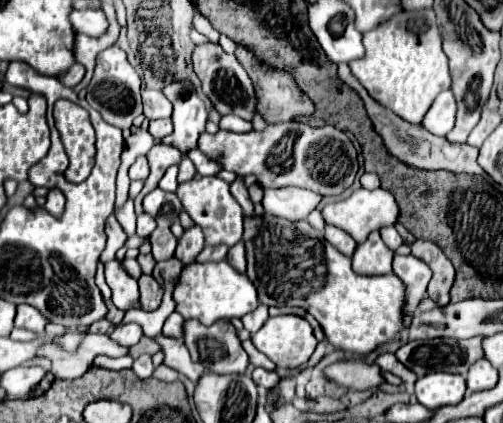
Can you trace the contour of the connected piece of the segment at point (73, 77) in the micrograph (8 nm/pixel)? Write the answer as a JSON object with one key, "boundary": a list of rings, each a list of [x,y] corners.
{"boundary":[[[74,63],[70,70],[59,79],[66,80],[67,87],[73,87],[80,83],[85,75],[85,68],[80,63]]]}

